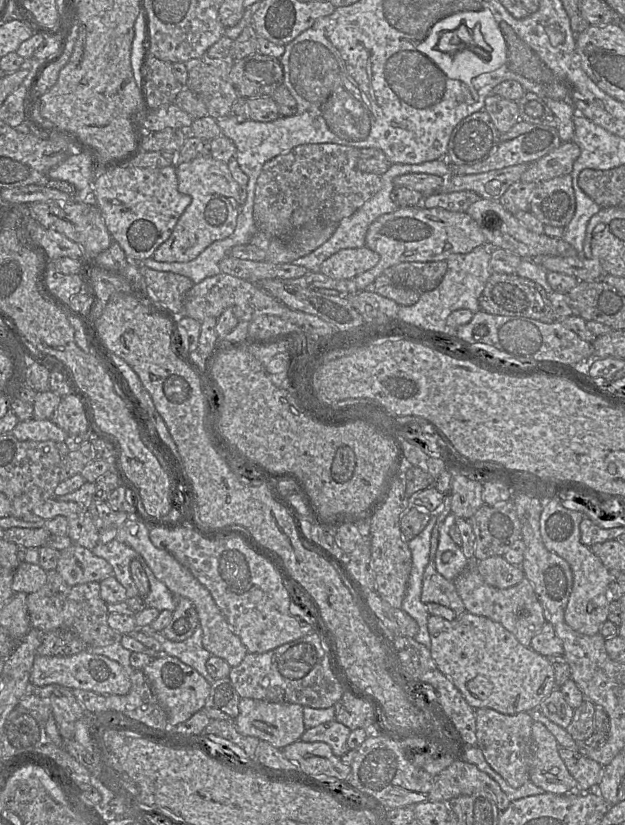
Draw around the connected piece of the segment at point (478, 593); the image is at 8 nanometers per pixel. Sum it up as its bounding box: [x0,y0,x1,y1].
[453,560,546,647]

